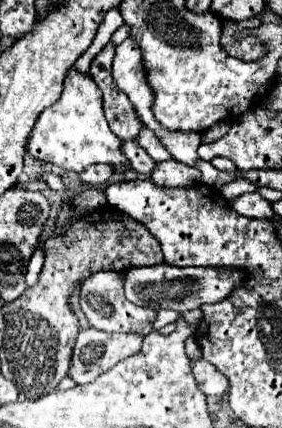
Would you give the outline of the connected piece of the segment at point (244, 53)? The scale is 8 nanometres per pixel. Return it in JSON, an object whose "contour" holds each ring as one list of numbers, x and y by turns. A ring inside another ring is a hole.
{"contour":[[257,16,253,18,247,18,247,20,241,20,241,22,231,22,231,20,225,20,223,22,223,36,221,36,221,46,229,52,229,56,233,58,239,58,239,60,257,60,263,56,263,46,261,42,257,40,257,36,247,36,243,40,237,40,235,34,243,28,257,28,261,26,261,20]]}

